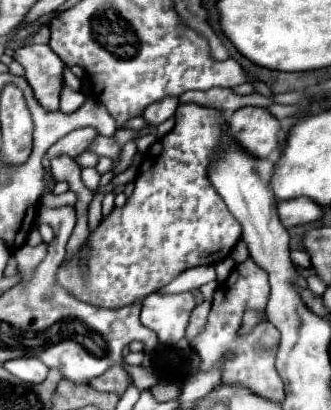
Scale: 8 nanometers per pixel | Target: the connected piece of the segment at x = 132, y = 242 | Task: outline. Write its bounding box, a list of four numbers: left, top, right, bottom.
[57,104,241,308]

